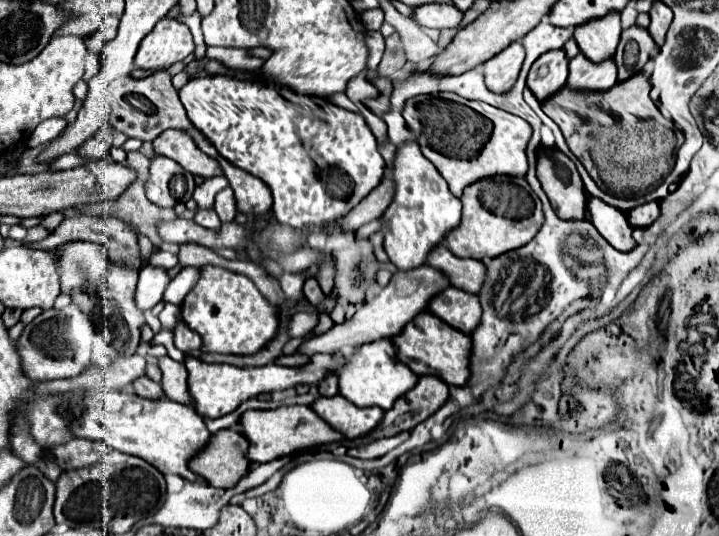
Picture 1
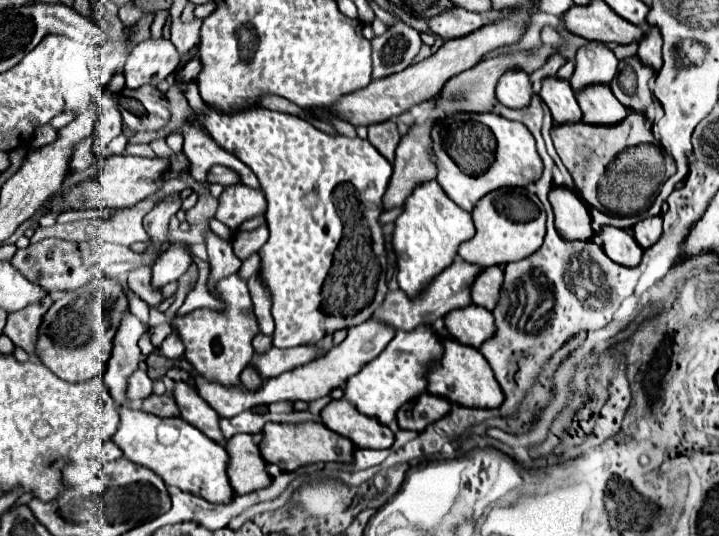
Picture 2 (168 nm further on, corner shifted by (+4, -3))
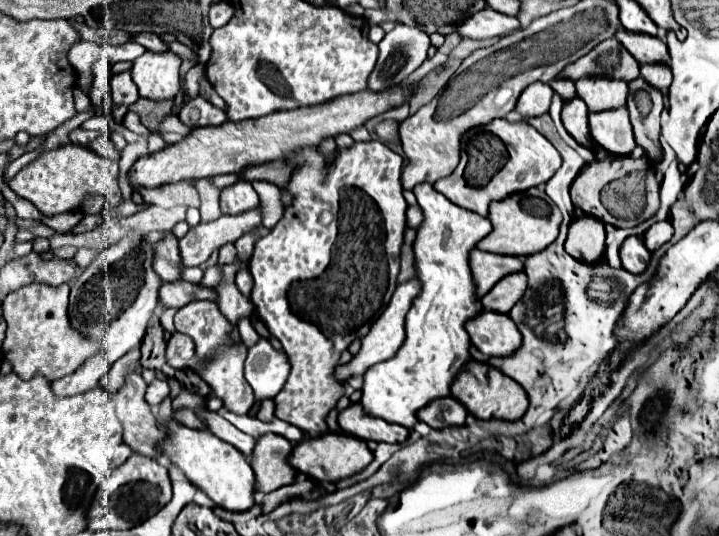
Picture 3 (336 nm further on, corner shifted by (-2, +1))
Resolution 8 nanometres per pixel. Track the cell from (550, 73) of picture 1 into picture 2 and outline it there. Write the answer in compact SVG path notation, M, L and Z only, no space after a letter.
M557 76L543 78L539 98L549 106L555 124L569 124L581 120L581 110L573 96L573 88L569 80Z

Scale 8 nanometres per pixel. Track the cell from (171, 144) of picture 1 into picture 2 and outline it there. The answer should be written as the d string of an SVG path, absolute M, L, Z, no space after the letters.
M213 166L209 172L207 172L207 182L213 184L221 184L221 186L231 186L231 184L237 184L239 182L239 176L231 170L231 168L225 168L225 166Z

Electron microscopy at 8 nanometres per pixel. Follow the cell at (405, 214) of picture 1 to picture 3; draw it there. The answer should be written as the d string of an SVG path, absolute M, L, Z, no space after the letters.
M431 184L415 186L413 194L425 214L413 244L417 278L423 288L407 314L407 338L403 346L391 360L375 364L367 370L363 376L365 384L361 398L365 412L405 428L413 428L419 422L417 412L431 400L451 396L455 376L471 360L471 338L465 324L479 316L483 306L471 276L469 252L493 230L487 218L447 202L447 198L433 190Z

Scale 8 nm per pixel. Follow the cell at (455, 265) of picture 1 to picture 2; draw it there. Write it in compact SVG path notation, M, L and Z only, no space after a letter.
M499 266L483 268L481 276L477 276L477 280L473 280L471 302L477 306L483 306L487 310L493 310L501 282L503 282L503 270Z

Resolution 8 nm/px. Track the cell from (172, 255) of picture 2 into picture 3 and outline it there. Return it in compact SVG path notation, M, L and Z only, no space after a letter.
M261 208L247 210L239 216L221 216L213 222L191 228L181 240L179 250L185 266L201 266L213 250L237 242L243 234L261 226Z

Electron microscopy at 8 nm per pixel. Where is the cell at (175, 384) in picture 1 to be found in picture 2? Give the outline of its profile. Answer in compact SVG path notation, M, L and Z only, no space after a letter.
M183 380L175 382L173 398L179 406L181 418L185 418L189 424L197 426L211 440L215 440L215 442L221 440L217 412L213 412L213 408L209 408L209 404L205 404L205 400L201 400L201 396L197 394L197 390L193 386L189 386Z

